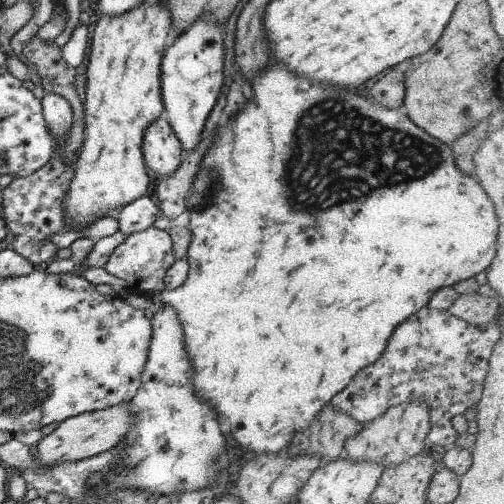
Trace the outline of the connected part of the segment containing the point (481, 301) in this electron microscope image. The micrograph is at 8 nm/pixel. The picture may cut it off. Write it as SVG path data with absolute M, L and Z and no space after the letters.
M475 293L458 295L457 300L448 308L448 311L467 324L479 326L487 324L497 312L497 300L491 297L480 298Z

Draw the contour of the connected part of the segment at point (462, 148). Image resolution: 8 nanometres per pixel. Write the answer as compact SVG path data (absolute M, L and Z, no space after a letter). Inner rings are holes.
M486 121L473 124L450 145L453 162L465 176L473 174L473 170L475 170L472 156L482 143L485 132L490 130Z

